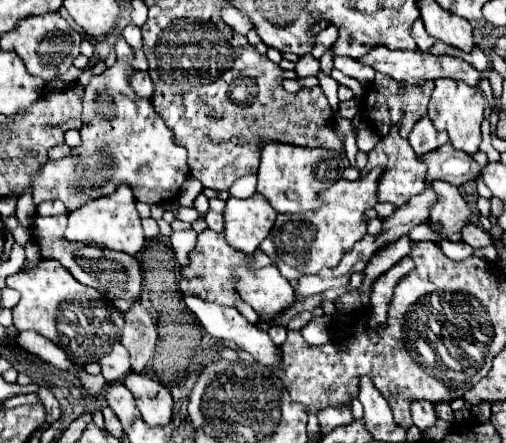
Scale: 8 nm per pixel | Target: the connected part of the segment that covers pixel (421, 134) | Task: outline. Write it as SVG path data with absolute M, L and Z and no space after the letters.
M421 117L415 123L413 131L409 133L409 141L417 155L425 155L425 153L435 151L437 147L445 145L449 141L449 135L445 131L437 131L429 117Z

